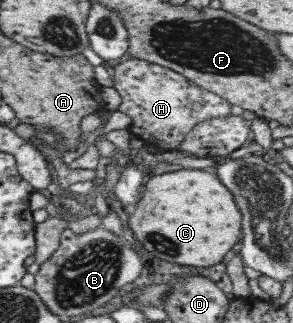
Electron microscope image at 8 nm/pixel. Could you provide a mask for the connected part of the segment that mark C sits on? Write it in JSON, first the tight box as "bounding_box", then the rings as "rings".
{"bounding_box":[128,169,242,267],"rings":[[[182,169],[155,175],[143,189],[142,199],[136,204],[128,224],[142,247],[152,255],[188,267],[208,267],[222,261],[224,255],[240,241],[242,215],[232,193],[211,171]]]}

